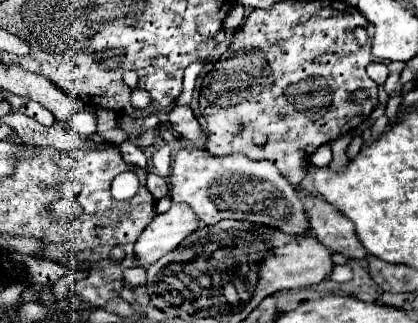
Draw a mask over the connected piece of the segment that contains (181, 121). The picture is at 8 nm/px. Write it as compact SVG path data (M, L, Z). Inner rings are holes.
M174 106L168 114L168 122L186 140L202 140L204 138L204 132L190 106Z

